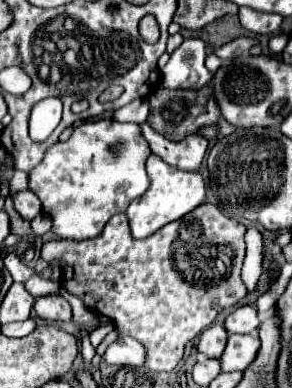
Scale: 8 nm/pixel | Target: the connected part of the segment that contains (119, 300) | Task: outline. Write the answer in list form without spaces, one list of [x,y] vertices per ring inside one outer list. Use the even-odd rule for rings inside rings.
[[[202,205],[176,223],[168,223],[164,231],[156,231],[148,239],[132,239],[126,213],[118,213],[94,239],[54,239],[44,243],[42,259],[52,261],[54,255],[62,257],[64,287],[80,297],[94,313],[110,317],[120,335],[138,339],[146,349],[144,365],[150,371],[174,371],[186,343],[210,327],[222,309],[232,309],[246,297],[246,285],[240,279],[246,249],[244,231],[246,227],[242,223],[222,215],[214,205]]]

